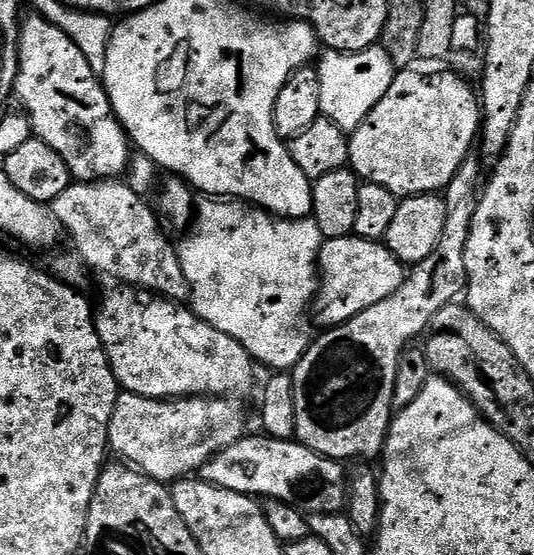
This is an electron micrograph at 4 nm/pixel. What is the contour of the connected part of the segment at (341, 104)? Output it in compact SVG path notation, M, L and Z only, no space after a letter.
M374 46L362 52L326 51L316 65L319 74L319 102L321 115L327 117L335 126L342 128L346 134L354 132L375 110L379 98L391 90L395 67L387 49Z

